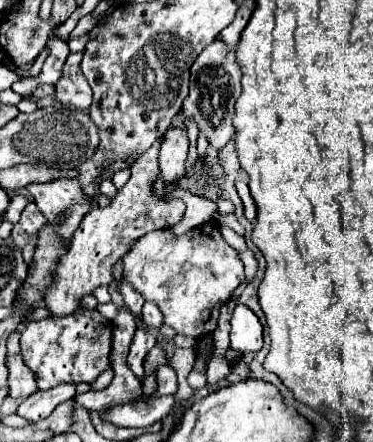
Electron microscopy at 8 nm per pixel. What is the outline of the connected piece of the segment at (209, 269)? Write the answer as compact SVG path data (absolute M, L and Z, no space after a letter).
M202 223L200 227L194 227L182 235L174 235L172 229L150 231L140 239L136 239L130 251L120 257L120 261L128 285L134 291L138 291L146 301L152 301L160 307L164 315L164 323L170 325L172 329L178 329L176 333L190 335L196 339L216 329L220 307L230 299L232 291L246 279L240 253L224 241L220 227L216 223Z

